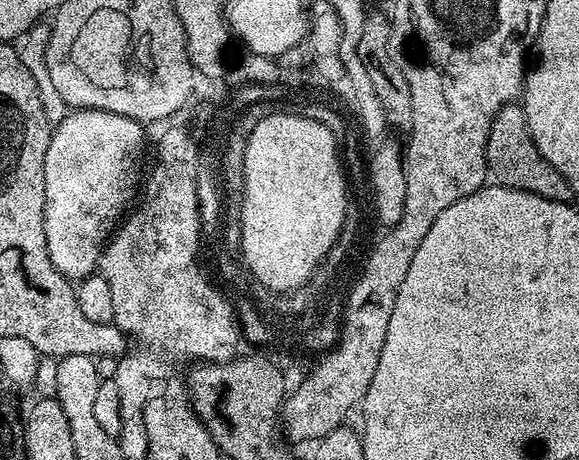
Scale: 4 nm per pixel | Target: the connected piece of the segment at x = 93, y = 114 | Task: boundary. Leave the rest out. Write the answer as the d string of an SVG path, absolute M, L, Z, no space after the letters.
M81 108L69 111L68 116L61 124L53 127L50 146L46 150L46 166L44 167L44 177L46 178L46 206L44 207L44 229L46 230L46 250L50 250L50 262L54 262L56 269L66 277L67 280L79 282L86 276L91 276L97 271L100 262L100 253L104 250L104 245L108 243L113 232L121 223L122 217L129 211L124 205L128 200L132 187L128 185L129 179L134 173L142 168L144 160L144 132L145 125L139 120L131 120L122 114L114 114L98 110L97 108Z

